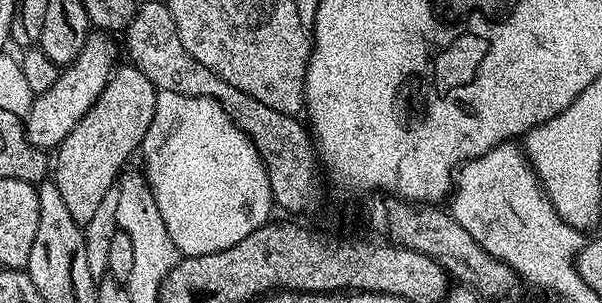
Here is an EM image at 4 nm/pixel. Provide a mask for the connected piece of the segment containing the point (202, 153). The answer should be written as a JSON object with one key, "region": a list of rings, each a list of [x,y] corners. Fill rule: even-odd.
{"region":[[[159,91],[153,124],[149,124],[149,132],[143,137],[142,154],[147,165],[145,177],[151,185],[153,200],[157,200],[157,212],[161,212],[161,220],[169,228],[169,240],[173,240],[180,255],[192,258],[233,248],[249,232],[257,232],[257,228],[272,221],[273,203],[265,164],[245,132],[233,124],[225,108],[215,99]]]}

